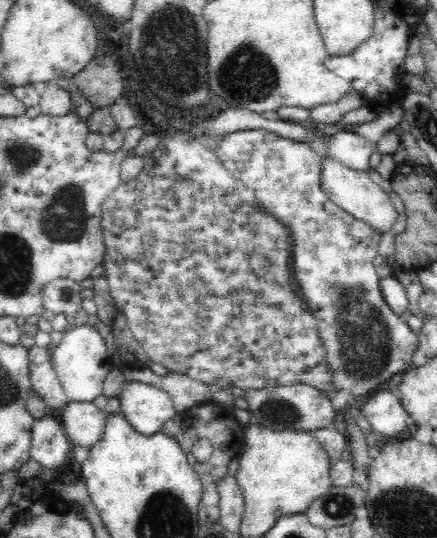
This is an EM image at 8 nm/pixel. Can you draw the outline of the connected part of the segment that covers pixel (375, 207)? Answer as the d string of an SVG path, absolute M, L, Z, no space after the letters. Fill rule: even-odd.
M327 156L322 159L320 184L322 184L322 190L324 190L326 197L356 219L365 221L381 234L392 231L392 225L398 219L398 211L394 208L389 193L385 193L378 184L370 180L367 171L350 169Z

